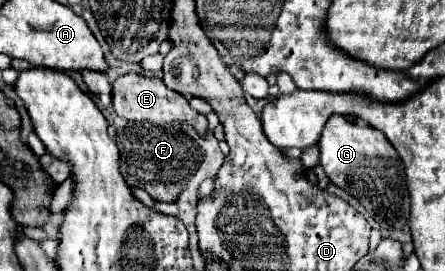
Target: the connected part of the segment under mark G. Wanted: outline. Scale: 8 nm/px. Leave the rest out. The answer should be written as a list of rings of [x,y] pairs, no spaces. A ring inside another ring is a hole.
[[[333,115],[321,133],[319,149],[319,165],[331,183],[359,199],[383,229],[401,229],[407,225],[411,211],[407,177],[401,175],[401,161],[395,147],[379,129],[361,127],[343,115]]]

